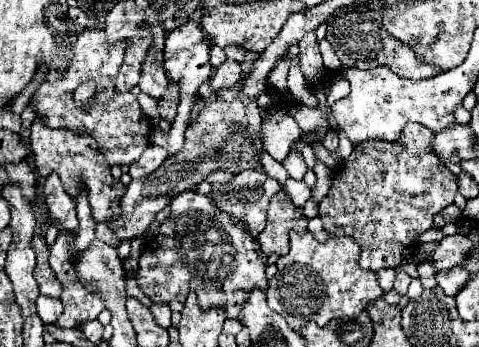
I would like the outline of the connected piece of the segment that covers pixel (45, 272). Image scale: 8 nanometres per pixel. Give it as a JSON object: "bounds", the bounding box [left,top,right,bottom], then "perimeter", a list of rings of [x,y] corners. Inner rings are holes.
{"bounds":[31,236,61,298],"perimeter":[[[35,236],[31,240],[31,246],[37,254],[37,266],[35,266],[35,280],[39,286],[39,292],[51,298],[59,298],[61,296],[61,284],[57,282],[57,276],[53,274],[51,266],[49,266],[49,246],[45,244],[43,236]]]}

